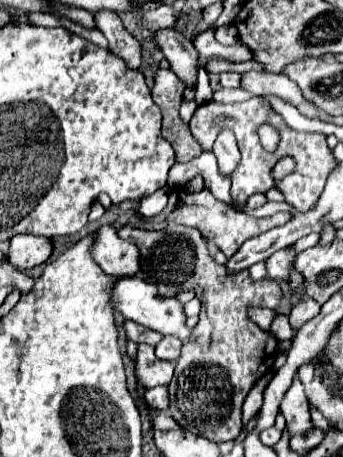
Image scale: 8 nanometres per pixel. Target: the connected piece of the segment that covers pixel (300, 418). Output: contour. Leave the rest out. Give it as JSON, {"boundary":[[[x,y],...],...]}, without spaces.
{"boundary":[[[298,374],[294,376],[290,390],[286,392],[286,396],[280,404],[280,410],[286,418],[290,434],[304,434],[304,430],[308,430],[308,426],[312,424],[310,404],[308,404],[308,398],[304,394],[304,386],[302,386]]]}

